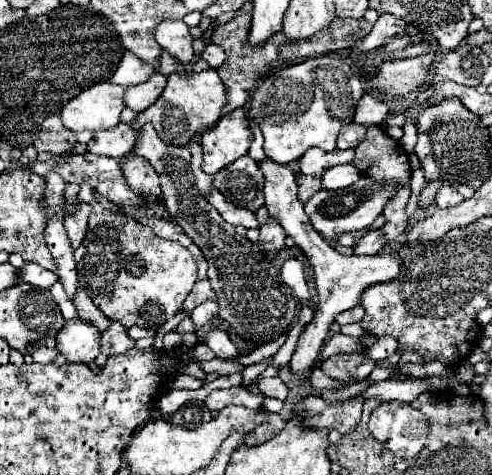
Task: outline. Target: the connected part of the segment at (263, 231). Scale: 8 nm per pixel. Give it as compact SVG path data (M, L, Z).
M270 216L268 222L260 228L260 240L262 240L264 248L268 250L266 252L266 258L272 258L278 250L284 248L286 232L284 232L284 228L280 226L280 222L274 216Z

